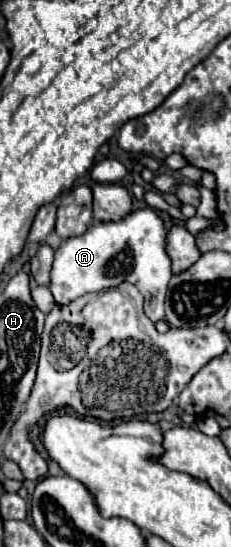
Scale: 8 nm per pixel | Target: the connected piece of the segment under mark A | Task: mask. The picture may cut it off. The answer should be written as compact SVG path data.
M149 207L129 213L121 221L93 223L83 235L69 237L55 251L51 269L51 293L55 303L67 305L73 299L101 289L111 289L123 281L133 283L145 297L145 313L157 323L163 319L163 301L171 279L171 261L165 253L165 227Z

